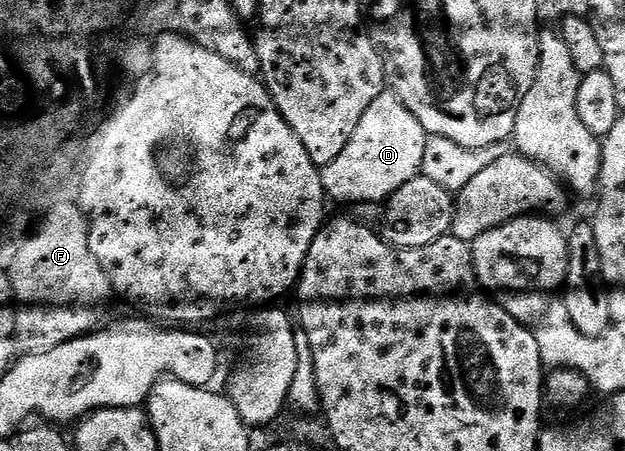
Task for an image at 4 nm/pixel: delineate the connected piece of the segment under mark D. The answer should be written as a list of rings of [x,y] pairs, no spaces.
[[[385,93],[362,113],[362,121],[358,121],[358,129],[354,129],[354,137],[350,137],[350,145],[330,161],[320,173],[324,194],[329,200],[337,199],[340,203],[379,203],[388,196],[402,189],[415,175],[424,170],[424,154],[428,132],[402,105],[402,101],[394,93]]]

